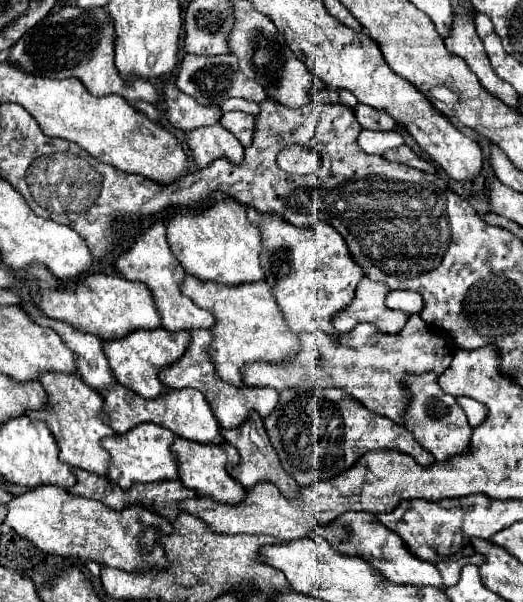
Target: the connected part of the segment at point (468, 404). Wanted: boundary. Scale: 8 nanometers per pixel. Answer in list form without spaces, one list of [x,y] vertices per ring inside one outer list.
[[[458,397],[456,400],[459,406],[465,410],[467,418],[469,418],[469,424],[471,424],[473,428],[479,426],[479,424],[485,420],[485,412],[487,412],[487,408],[481,406],[481,402],[471,400],[471,398],[467,397]]]

